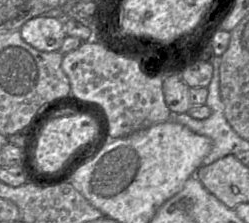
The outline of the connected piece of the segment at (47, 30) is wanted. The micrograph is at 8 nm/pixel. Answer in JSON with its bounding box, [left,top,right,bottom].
[20,16,67,52]

